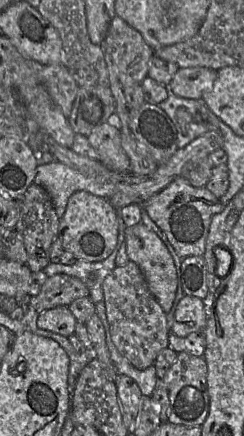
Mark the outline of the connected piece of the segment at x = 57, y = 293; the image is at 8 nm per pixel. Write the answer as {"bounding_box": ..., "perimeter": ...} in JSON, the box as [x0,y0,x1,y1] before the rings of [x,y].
{"bounding_box":[26,274,89,314],"perimeter":[[[55,274],[47,277],[35,296],[26,300],[26,305],[38,314],[58,307],[68,307],[74,300],[89,296],[88,287],[78,278],[67,274]]]}

